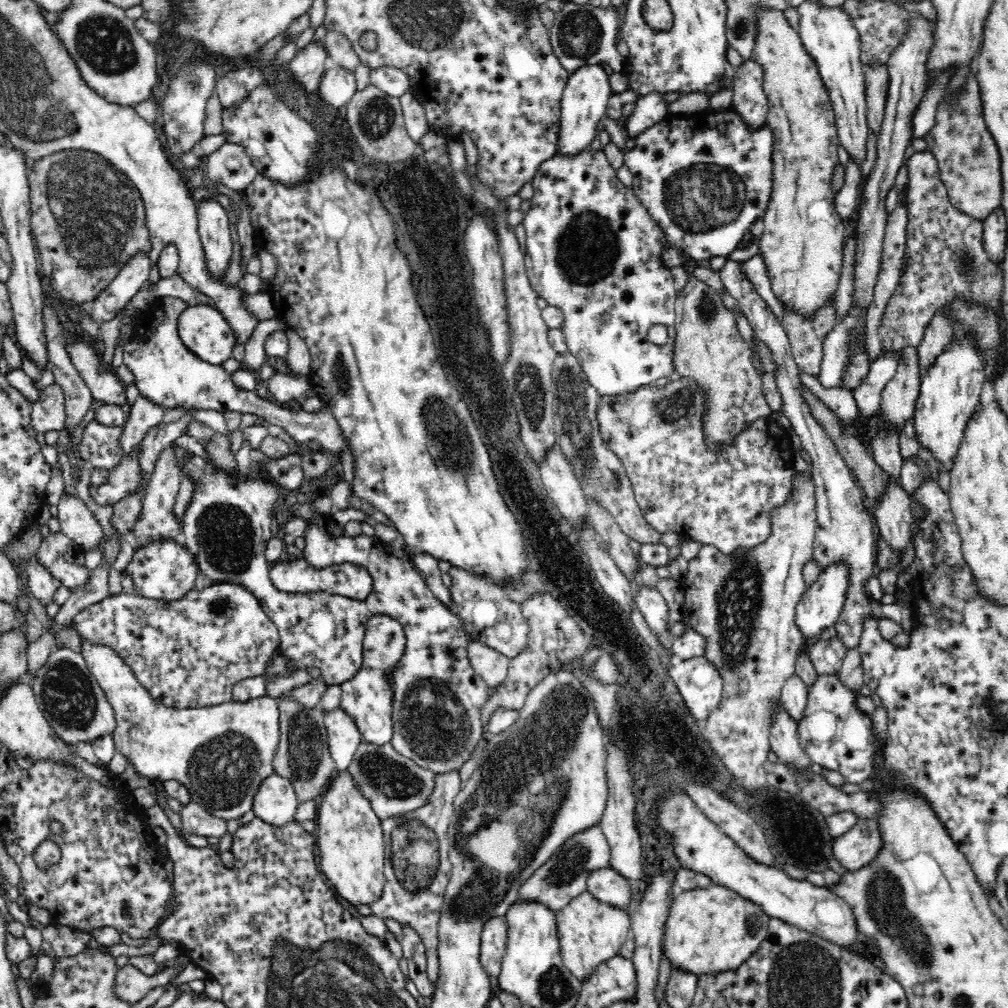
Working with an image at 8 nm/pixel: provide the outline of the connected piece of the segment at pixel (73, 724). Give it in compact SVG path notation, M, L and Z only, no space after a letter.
M65 647L56 649L45 666L38 670L30 687L45 720L64 742L91 744L101 736L113 735L117 730L115 711L82 654Z

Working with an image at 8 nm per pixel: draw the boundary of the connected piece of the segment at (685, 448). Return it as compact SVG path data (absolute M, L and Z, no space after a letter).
M676 376L663 388L651 384L628 396L602 396L598 421L604 443L626 467L638 506L649 525L661 534L675 532L680 537L715 546L722 554L730 556L760 546L770 538L772 510L784 506L792 496L800 463L792 450L790 435L783 432L770 415L746 421L746 426L732 442L718 442L718 450L712 450L704 432L706 402L708 392L694 377Z

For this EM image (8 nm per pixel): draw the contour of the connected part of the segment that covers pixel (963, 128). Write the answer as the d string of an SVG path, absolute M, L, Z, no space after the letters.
M974 69L965 76L961 89L944 95L937 109L934 127L923 140L928 152L932 152L936 159L949 201L960 212L982 221L1001 206L1000 151L984 119L980 85Z

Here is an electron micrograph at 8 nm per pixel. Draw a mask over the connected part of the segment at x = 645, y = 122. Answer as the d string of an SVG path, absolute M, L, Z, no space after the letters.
M652 92L636 100L632 114L624 122L623 131L629 139L636 139L646 133L652 126L660 123L668 114L668 103L663 94Z

